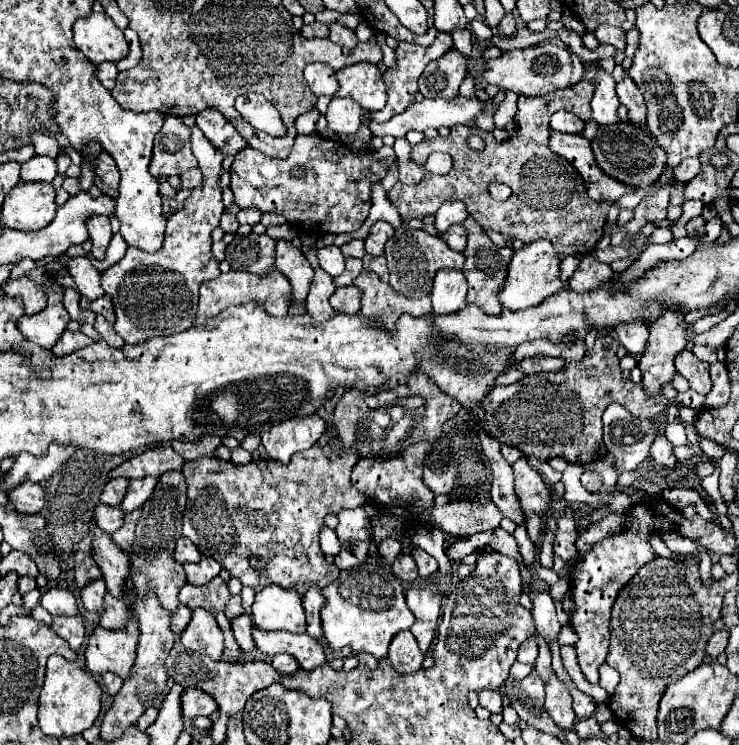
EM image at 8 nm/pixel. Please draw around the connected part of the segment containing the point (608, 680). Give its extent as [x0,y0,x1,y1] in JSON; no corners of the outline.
[600,663,618,695]

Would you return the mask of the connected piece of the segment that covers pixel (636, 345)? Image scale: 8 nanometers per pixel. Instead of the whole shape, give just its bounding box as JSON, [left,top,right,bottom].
[616,325,648,357]

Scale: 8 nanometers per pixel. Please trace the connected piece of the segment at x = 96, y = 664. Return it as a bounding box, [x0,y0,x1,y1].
[86,617,140,681]

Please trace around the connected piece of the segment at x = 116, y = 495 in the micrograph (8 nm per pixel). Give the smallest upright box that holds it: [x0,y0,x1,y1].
[100,477,128,507]

